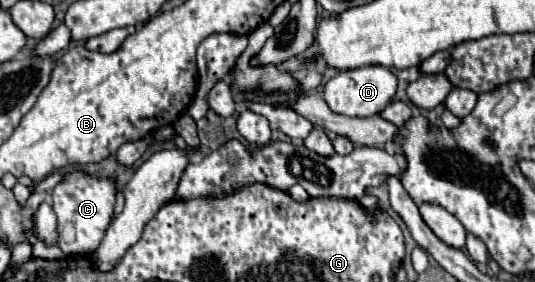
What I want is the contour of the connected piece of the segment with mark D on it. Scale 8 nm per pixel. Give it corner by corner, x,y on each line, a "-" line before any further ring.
363,66
363,68
345,70
345,72
339,72
337,76
333,76
325,84
323,98
329,106
329,110
333,110
335,114
367,118
367,116
381,114
381,110
385,110
385,106
395,96
395,90
397,90
397,78
389,68
385,68
385,66

